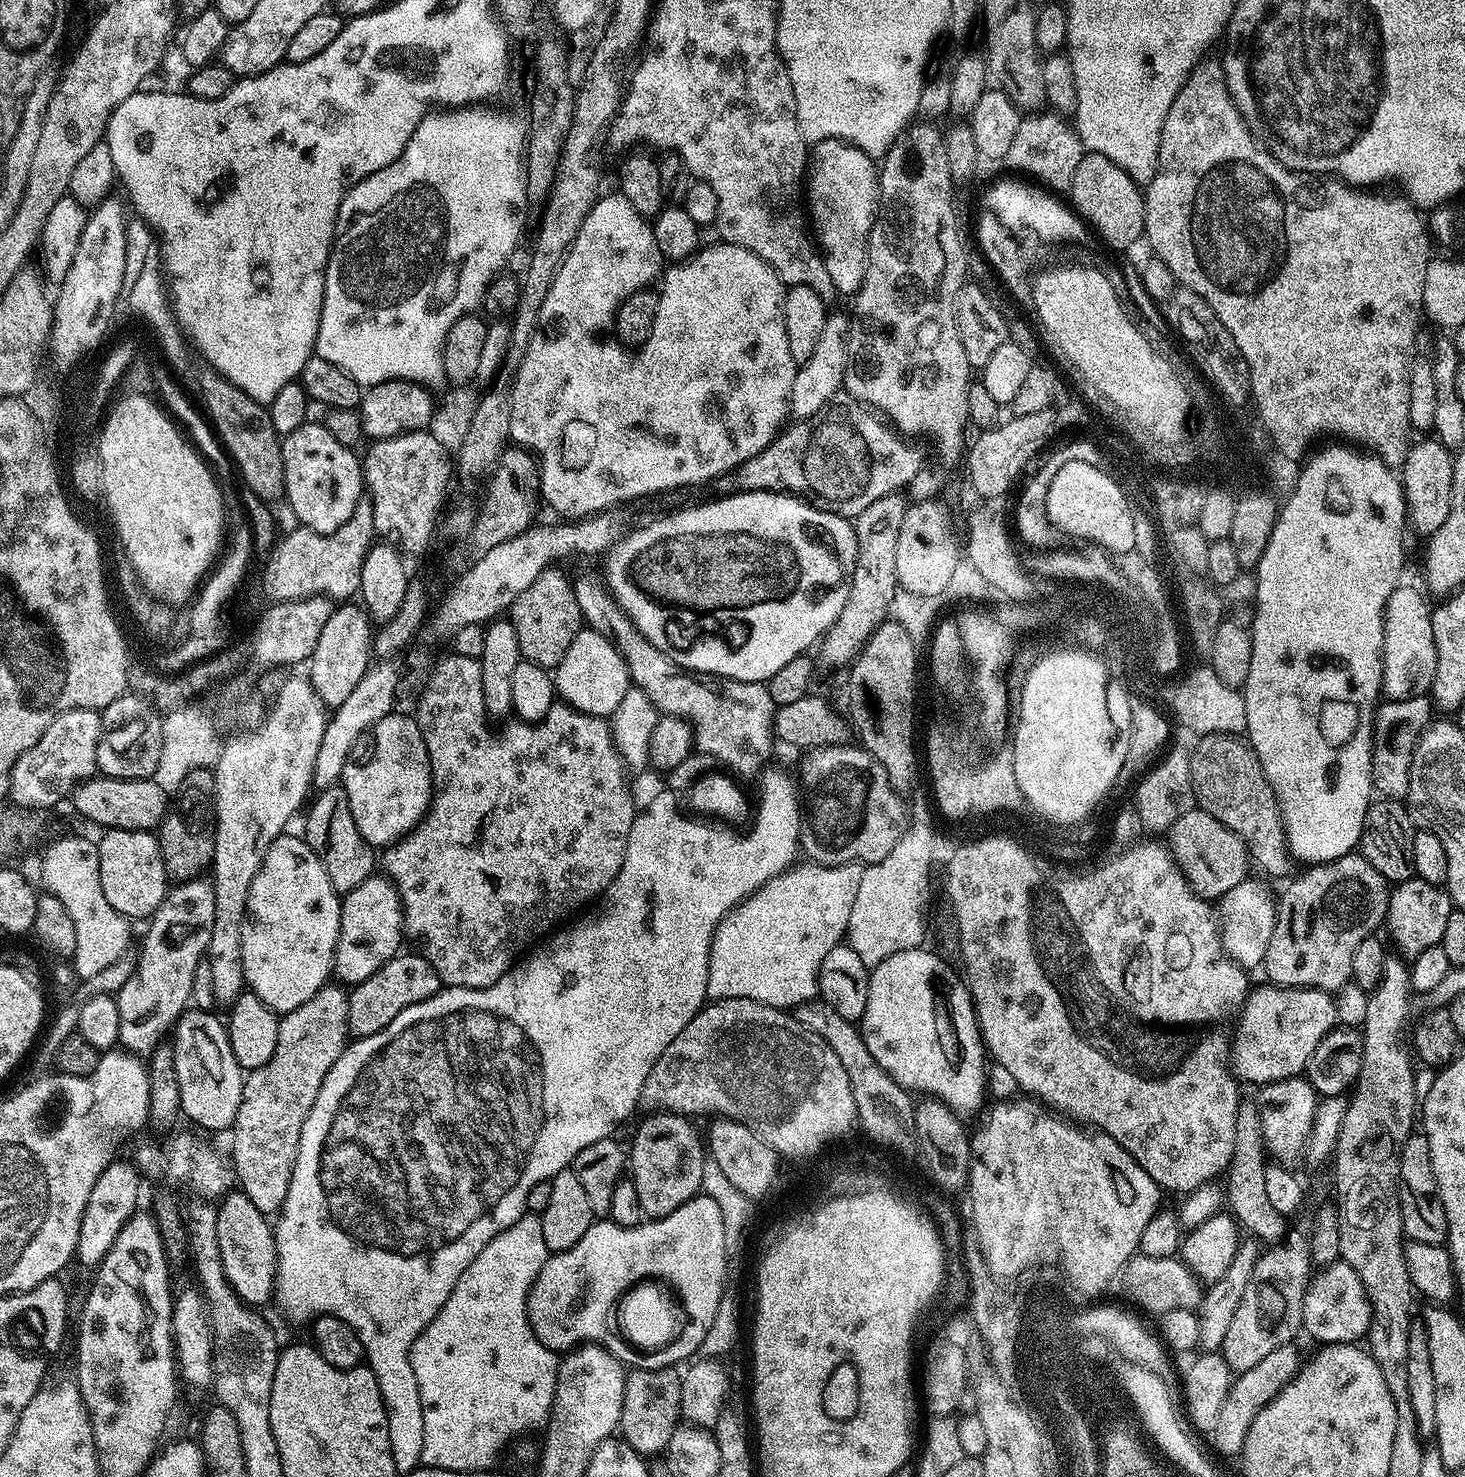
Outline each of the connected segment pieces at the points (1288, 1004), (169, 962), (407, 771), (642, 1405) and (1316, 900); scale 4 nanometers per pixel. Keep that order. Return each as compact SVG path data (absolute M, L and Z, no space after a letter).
M1272 982L1265 985L1265 988L1253 987L1244 996L1236 1033L1232 1040L1230 1036L1230 1071L1237 1081L1245 1080L1255 1086L1300 1076L1307 1069L1318 1042L1338 1024L1336 1001L1323 987L1277 986Z
M197 878L169 887L148 926L144 945L136 956L134 974L130 974L130 978L126 978L126 986L115 993L120 1023L119 1047L139 1058L151 1056L189 1007L196 967L199 964L201 967L205 959L214 930L214 890L211 883Z
M399 710L393 711L372 725L371 735L372 757L369 760L360 760L357 764L355 762L345 764L342 786L346 790L350 814L354 814L354 826L358 826L358 834L362 834L362 838L372 845L373 849L380 850L395 843L400 836L415 828L427 812L428 803L432 800L432 771L424 735L416 719L404 720Z
M674 1366L631 1369L625 1375L623 1410L618 1430L624 1442L640 1455L650 1456L667 1449L671 1436L678 1427L682 1412L680 1406L682 1380L679 1369Z
M1349 854L1331 860L1325 864L1314 864L1303 869L1305 872L1301 874L1297 880L1289 879L1288 885L1284 888L1284 893L1278 896L1278 907L1276 909L1276 925L1270 934L1270 946L1264 955L1263 971L1268 971L1267 979L1272 982L1324 982L1320 980L1328 980L1327 987L1335 990L1349 983L1352 979L1352 963L1354 962L1354 949L1362 942L1362 938L1373 935L1377 931L1376 927L1385 923L1388 915L1388 894L1390 891L1390 882L1382 874L1378 874L1378 870L1374 870L1371 862L1364 857L1363 854Z

